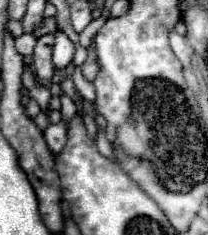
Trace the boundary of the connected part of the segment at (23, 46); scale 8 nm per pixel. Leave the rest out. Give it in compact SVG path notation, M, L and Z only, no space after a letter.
M24 33L22 37L16 39L16 49L18 49L18 53L22 53L22 55L32 55L34 45L36 45L36 37L30 35L30 33Z

